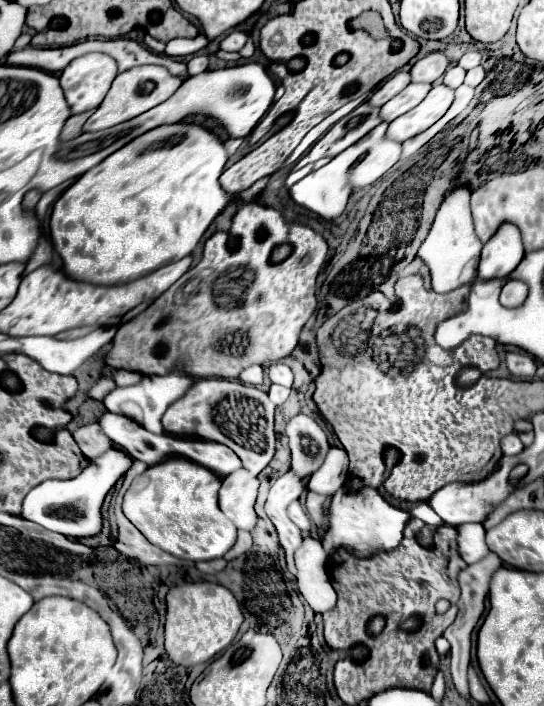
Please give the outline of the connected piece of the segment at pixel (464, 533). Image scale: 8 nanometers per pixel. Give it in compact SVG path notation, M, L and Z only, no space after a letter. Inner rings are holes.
M470 523L470 525L460 525L456 529L458 529L458 549L468 565L480 561L488 554L485 542L486 531L482 524Z

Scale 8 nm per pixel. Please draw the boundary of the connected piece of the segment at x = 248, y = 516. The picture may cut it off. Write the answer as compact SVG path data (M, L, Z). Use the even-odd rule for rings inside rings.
M246 469L230 473L220 487L220 509L224 515L244 531L252 531L258 523L254 501L258 495L258 479Z

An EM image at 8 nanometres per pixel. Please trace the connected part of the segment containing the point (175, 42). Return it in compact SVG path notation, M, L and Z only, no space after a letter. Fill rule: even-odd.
M198 35L194 39L172 39L166 43L166 55L168 57L186 57L186 55L198 53L206 45L208 45L208 39L204 35Z

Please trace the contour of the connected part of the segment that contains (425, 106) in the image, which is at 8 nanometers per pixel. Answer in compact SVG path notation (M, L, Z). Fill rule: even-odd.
M434 83L432 91L418 107L400 115L388 125L386 137L396 143L404 143L406 139L416 137L418 133L432 127L450 109L452 101L454 101L454 91L444 83Z

